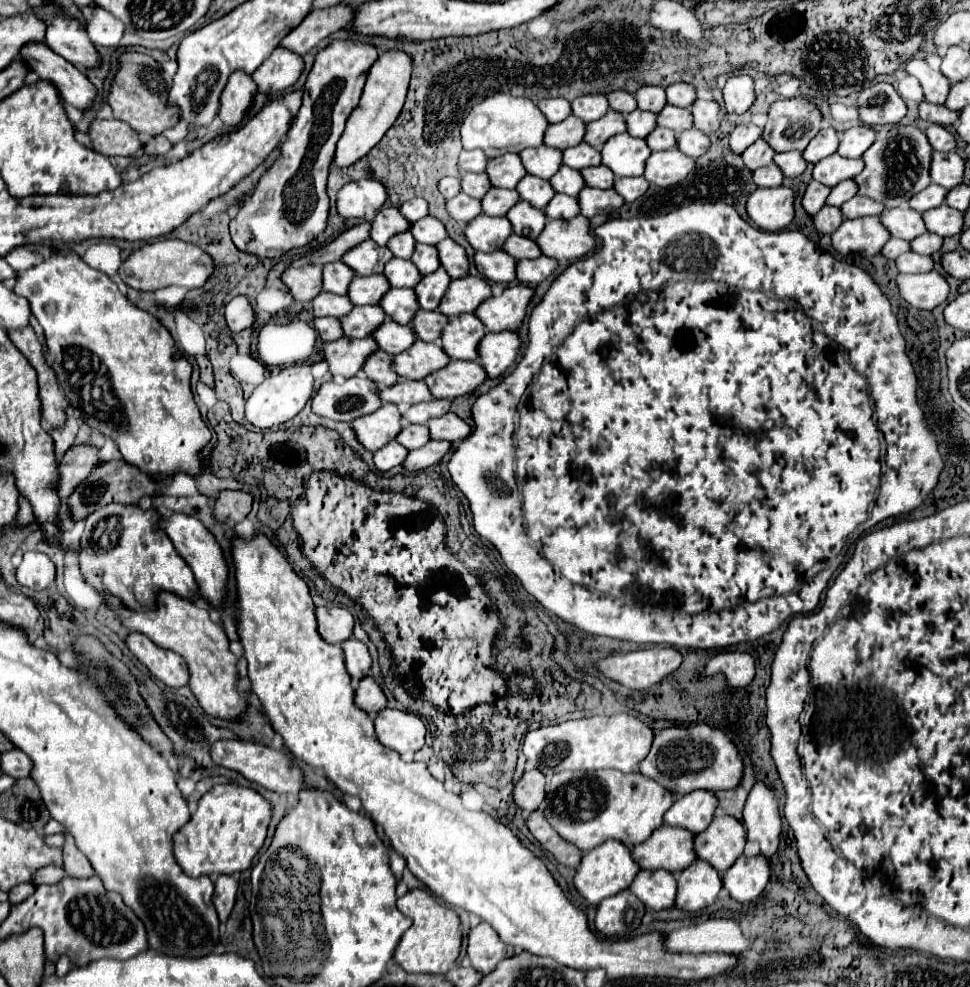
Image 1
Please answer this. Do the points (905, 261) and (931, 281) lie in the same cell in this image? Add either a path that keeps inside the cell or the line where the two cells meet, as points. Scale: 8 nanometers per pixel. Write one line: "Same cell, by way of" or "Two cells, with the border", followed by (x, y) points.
Two cells, with the border (899, 273), (917, 274), (931, 272), (932, 270), (934, 270)

